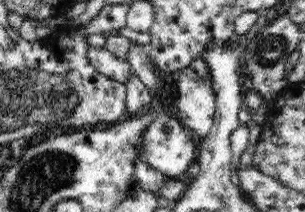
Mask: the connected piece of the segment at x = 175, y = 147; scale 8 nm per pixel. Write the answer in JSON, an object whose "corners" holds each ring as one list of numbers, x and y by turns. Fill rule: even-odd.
{"corners":[[164,111,152,121,143,134,144,155,147,165,168,178,186,179,187,171,196,162,196,144,193,135,182,125,177,117]]}

